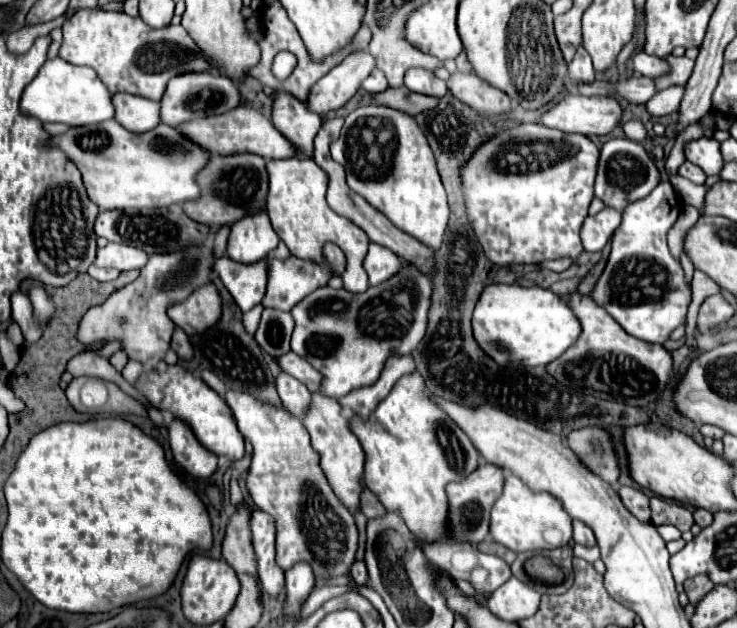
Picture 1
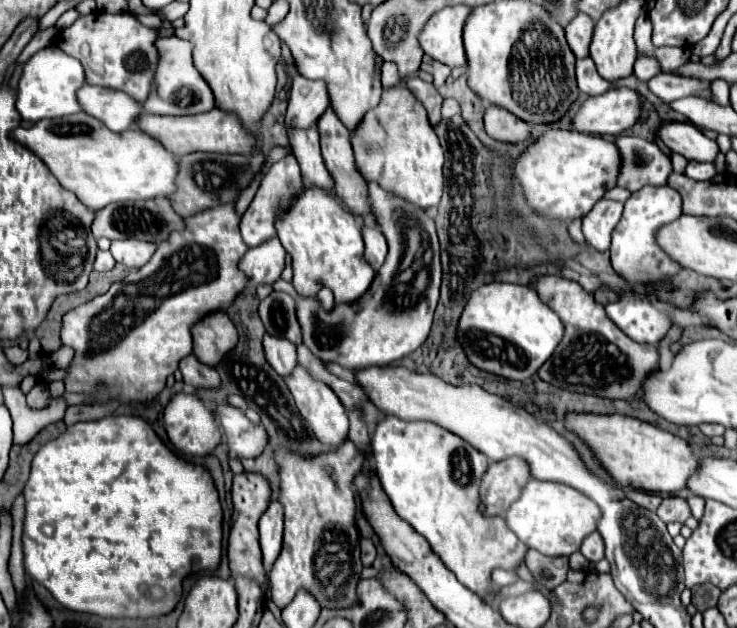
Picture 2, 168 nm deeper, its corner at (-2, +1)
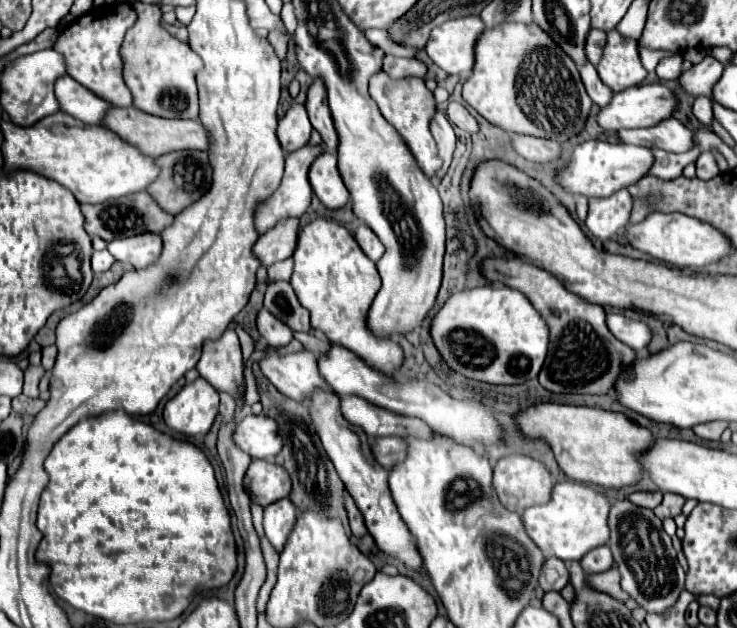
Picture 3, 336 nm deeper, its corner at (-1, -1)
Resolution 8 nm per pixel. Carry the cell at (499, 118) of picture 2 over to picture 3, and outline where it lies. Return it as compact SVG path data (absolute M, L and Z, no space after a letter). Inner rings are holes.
M510 134L510 142L512 142L512 148L530 162L544 164L560 156L560 144L554 140L534 138L534 136L524 136L524 134Z

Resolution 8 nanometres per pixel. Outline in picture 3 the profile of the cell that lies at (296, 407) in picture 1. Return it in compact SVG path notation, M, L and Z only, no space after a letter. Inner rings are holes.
M260 310L260 314L258 314L258 330L260 330L264 342L274 348L284 348L294 338L290 328L280 324L274 316L270 316L270 312L264 312L264 310Z

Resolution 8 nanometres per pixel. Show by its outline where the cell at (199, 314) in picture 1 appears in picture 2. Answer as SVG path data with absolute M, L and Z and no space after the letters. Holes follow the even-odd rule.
M225 312L205 316L193 326L193 354L199 362L215 368L239 342L235 324Z

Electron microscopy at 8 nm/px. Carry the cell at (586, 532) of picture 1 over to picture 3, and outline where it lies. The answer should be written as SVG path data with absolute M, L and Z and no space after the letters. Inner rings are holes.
M598 546L594 550L590 550L582 560L582 570L586 574L598 574L598 572L606 572L608 568L612 568L612 552L608 546Z

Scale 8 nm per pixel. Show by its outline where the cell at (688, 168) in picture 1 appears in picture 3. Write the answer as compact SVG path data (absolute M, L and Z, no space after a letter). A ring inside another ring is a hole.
M702 152L700 156L698 156L698 160L696 160L696 176L700 178L700 180L710 180L710 178L714 178L714 176L718 176L720 172L718 172L718 166L716 166L716 160L714 160L714 156L710 154L710 152Z

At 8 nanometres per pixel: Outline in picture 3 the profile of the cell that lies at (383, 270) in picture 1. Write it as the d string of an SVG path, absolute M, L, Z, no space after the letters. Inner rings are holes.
M360 224L354 236L356 236L356 240L358 240L362 252L364 252L370 260L378 262L378 260L382 258L382 254L384 254L384 244L378 240L378 236L376 236L366 224Z

